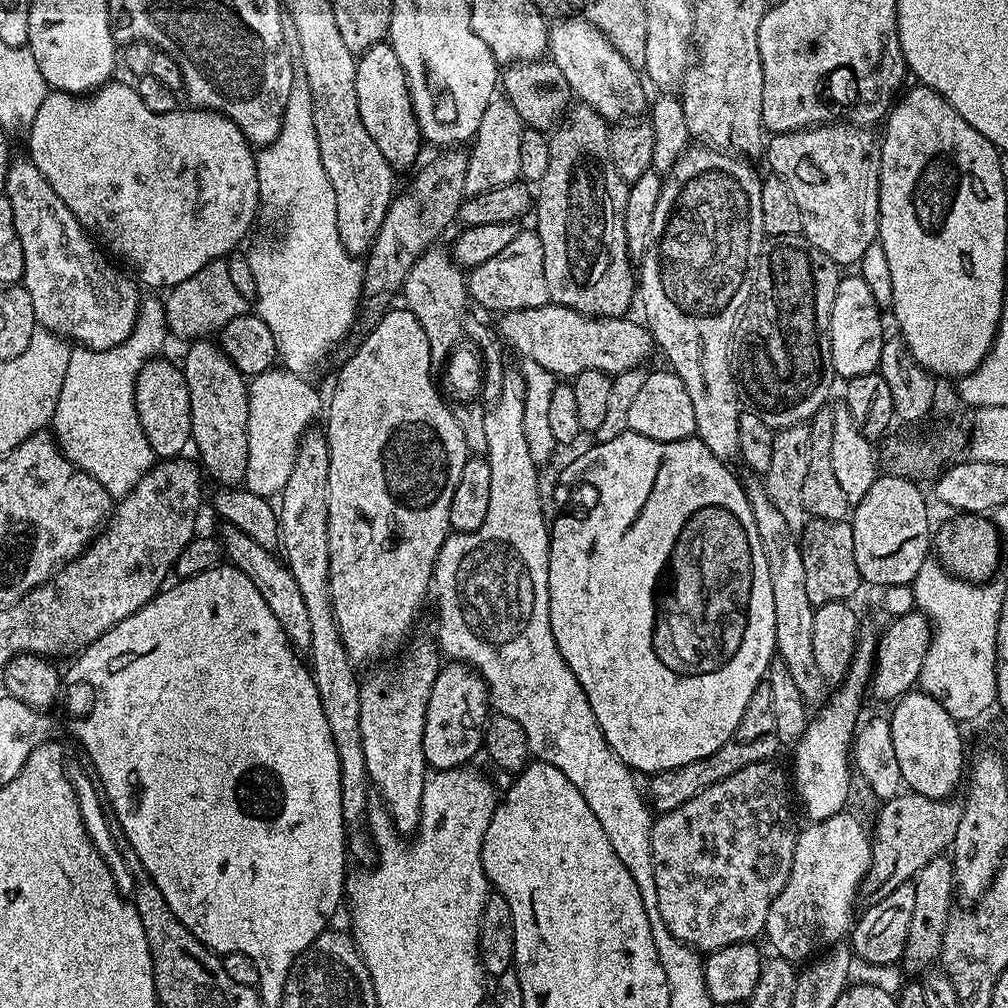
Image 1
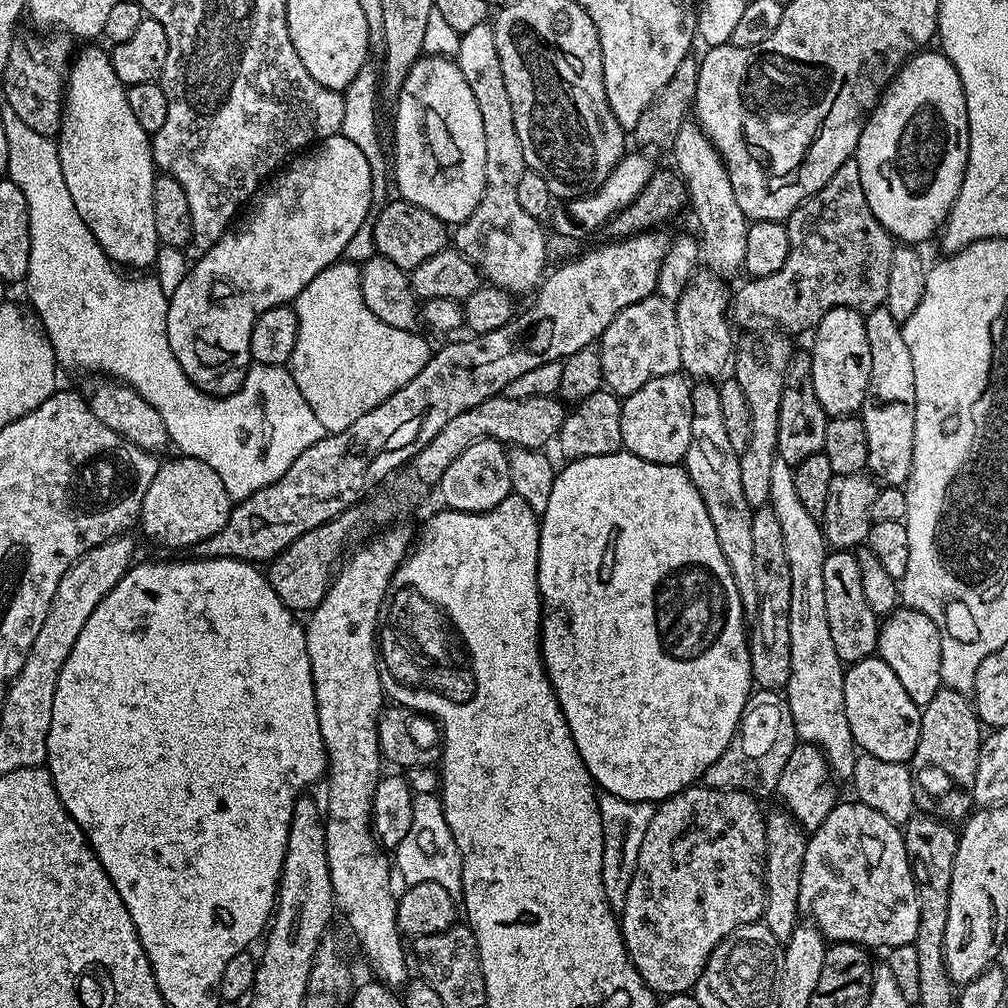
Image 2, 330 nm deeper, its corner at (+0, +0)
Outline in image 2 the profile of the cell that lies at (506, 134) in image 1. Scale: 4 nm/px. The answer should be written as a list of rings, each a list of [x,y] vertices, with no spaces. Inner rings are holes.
[[[485,22],[474,26],[474,30],[466,30],[460,37],[460,45],[458,46],[458,54],[454,57],[456,65],[462,70],[462,78],[466,78],[466,86],[470,86],[470,91],[474,94],[474,102],[478,104],[478,114],[482,114],[482,134],[486,134],[486,174],[484,175],[484,189],[482,190],[482,198],[478,202],[478,206],[474,210],[474,214],[470,214],[470,218],[466,218],[461,224],[455,225],[454,228],[454,248],[455,251],[461,252],[462,255],[475,264],[480,269],[480,275],[491,287],[502,288],[509,294],[517,294],[516,292],[531,293],[533,289],[541,283],[542,277],[545,275],[544,259],[548,256],[548,240],[544,237],[544,228],[539,219],[530,214],[526,214],[526,210],[522,210],[521,204],[518,203],[518,181],[522,179],[522,174],[526,167],[524,155],[522,154],[522,142],[518,142],[518,129],[514,126],[514,110],[510,106],[510,94],[506,94],[506,78],[502,78],[502,62],[498,62],[498,42],[494,42],[494,30],[491,23]]]

